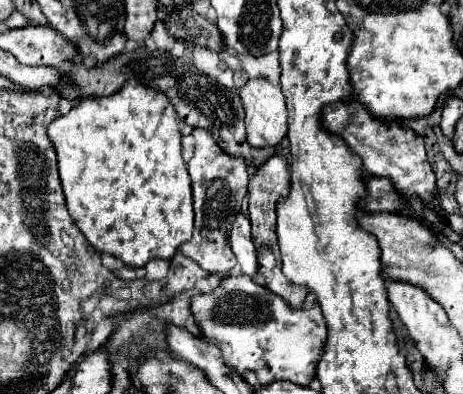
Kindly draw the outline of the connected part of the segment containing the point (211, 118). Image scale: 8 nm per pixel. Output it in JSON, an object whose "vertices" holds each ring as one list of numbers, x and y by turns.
{"vertices":[[145,46,131,50,131,52,121,52,119,56,111,58,107,64,101,66,93,66,87,70,87,66,75,66,69,72,69,78,73,78,77,82,77,92,79,96,87,98,87,96,111,96,117,94,123,84,127,82,127,78,135,78,137,82,163,92,169,102,173,104,175,112,179,118,183,118,189,126,193,128,203,128,207,130,211,136,215,136,217,144,223,146,221,150,229,156,235,158,243,158,247,164,251,164,253,168,259,168,267,158,271,158,277,150,273,148,265,148,255,152,247,140,245,140,245,124,243,124,243,104,241,98,233,92,229,92,223,84,219,84,217,80,211,80,207,74,203,74,201,70,197,70,191,62,185,62,185,72,179,72,183,60,175,60,171,56,167,56,161,50,149,50]]}

